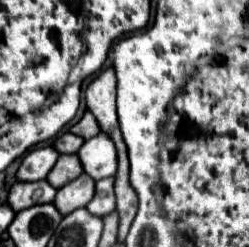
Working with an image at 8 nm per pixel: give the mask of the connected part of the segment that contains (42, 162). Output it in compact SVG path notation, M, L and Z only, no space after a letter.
M40 147L30 151L20 169L18 169L18 181L40 181L44 179L50 169L54 167L54 163L58 161L60 153L54 147Z

